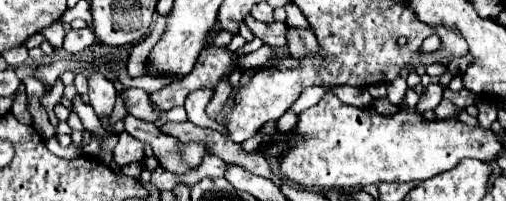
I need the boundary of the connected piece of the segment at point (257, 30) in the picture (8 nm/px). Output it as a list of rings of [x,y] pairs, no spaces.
[[[247,17],[245,23],[247,23],[249,29],[253,31],[253,35],[259,37],[265,45],[285,47],[285,43],[287,43],[285,37],[283,37],[283,33],[287,31],[287,29],[285,29],[285,23],[279,23],[279,21],[275,21],[275,23],[261,23],[261,21],[251,19],[251,17]]]

